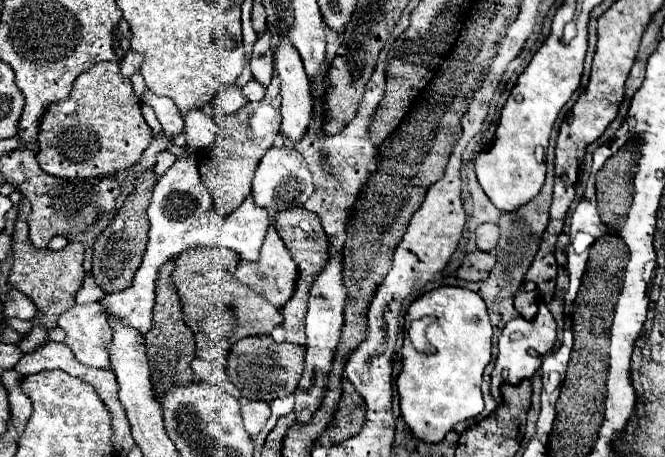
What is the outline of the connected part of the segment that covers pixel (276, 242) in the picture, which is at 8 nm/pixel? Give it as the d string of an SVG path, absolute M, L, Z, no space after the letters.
M270 218L266 240L260 250L260 260L256 260L256 262L240 260L238 268L236 268L236 280L242 280L242 284L246 284L250 290L254 290L262 298L266 298L274 308L284 308L288 298L292 298L292 292L294 292L296 280L298 280L298 268L296 268L296 262L292 260L292 254L280 240L280 234L276 232L274 218Z

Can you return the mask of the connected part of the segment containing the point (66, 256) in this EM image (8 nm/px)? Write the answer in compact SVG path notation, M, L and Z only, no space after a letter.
M18 220L12 232L12 270L8 282L12 288L24 292L38 308L38 314L32 318L32 326L42 324L46 328L56 328L56 320L62 312L74 306L74 296L82 288L84 272L84 244L82 242L68 242L64 250L54 252L50 248L32 248L28 240L28 224Z

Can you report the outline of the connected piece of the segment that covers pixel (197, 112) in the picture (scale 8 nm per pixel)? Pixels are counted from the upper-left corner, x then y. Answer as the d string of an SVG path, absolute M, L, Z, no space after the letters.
M194 108L194 112L184 114L184 134L186 134L186 146L192 152L200 152L212 146L214 138L216 138L218 126L214 122L214 118L202 110L202 108Z

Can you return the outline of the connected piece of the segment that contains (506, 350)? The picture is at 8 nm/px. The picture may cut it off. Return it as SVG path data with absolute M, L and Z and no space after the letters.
M544 302L538 306L538 314L534 320L524 320L522 316L516 316L512 322L508 322L502 330L502 336L498 340L498 358L492 372L492 396L496 402L502 402L500 386L504 382L516 384L524 378L532 378L532 374L540 368L542 356L546 356L556 344L556 322Z

